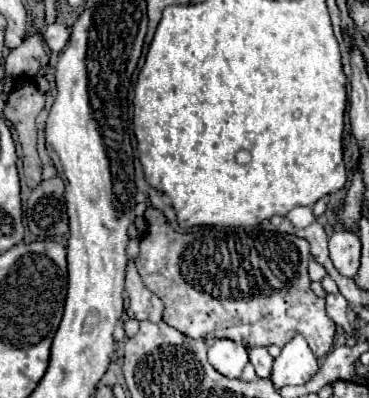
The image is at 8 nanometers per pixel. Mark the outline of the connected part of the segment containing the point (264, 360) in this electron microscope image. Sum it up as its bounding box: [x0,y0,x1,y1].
[248,346,272,378]

